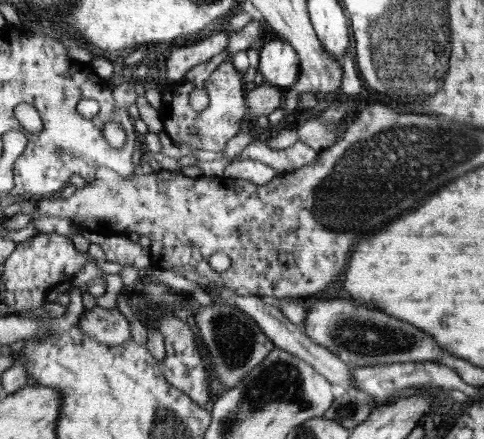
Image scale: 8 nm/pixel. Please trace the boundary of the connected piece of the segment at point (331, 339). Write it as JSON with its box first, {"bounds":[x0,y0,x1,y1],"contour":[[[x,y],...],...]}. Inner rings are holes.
{"bounds":[303,298,445,368],"contour":[[[341,298],[309,300],[306,308],[303,333],[320,346],[327,347],[349,368],[395,362],[436,361],[445,357],[441,356],[443,350],[421,330],[417,332],[411,324],[401,324],[399,320],[385,316],[383,312],[361,308]]]}

